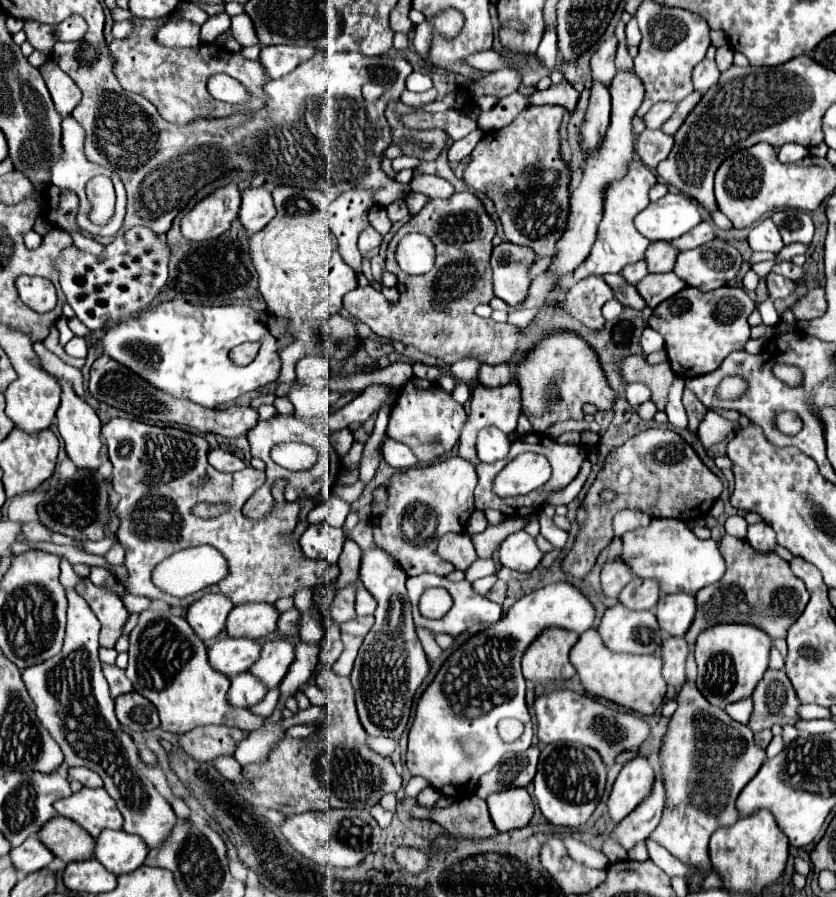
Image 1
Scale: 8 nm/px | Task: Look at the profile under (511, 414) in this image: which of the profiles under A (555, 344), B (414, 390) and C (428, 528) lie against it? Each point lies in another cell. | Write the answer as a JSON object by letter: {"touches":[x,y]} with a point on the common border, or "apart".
{"A":{"touches":[519,394]},"B":{"touches":[461,429]},"C":{"touches":[465,459]}}

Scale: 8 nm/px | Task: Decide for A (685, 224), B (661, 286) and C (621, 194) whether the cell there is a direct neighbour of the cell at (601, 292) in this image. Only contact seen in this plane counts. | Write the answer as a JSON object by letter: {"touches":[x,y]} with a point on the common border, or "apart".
{"A":"apart","B":"apart","C":{"touches":[587,277]}}

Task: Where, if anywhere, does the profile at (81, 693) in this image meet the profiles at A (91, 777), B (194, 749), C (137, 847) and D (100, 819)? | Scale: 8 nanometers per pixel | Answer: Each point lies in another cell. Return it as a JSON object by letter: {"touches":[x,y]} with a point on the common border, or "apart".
{"A":{"touches":[92,771]},"B":"apart","C":{"touches":[137,835]},"D":{"touches":[115,804]}}

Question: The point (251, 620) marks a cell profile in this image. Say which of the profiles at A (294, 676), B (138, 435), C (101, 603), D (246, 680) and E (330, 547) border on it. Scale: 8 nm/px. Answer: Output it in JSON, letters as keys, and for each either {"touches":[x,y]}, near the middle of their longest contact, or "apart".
{"A":"apart","B":{"touches":[255,602]},"C":"apart","D":"apart","E":"apart"}

